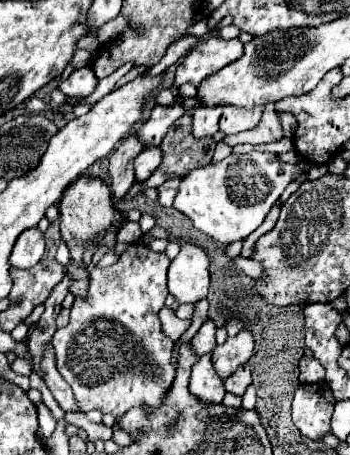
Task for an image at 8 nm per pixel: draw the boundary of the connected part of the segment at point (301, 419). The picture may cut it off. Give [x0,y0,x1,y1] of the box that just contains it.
[292,385,334,439]

